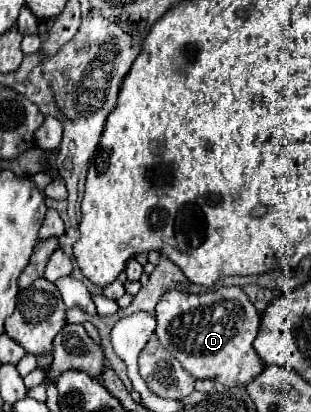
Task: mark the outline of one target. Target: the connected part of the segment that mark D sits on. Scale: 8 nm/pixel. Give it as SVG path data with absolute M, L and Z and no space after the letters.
M238 286L218 288L206 294L168 292L156 306L156 320L160 342L194 378L214 380L230 388L236 384L250 384L264 370L264 362L252 346L258 334L260 314Z

